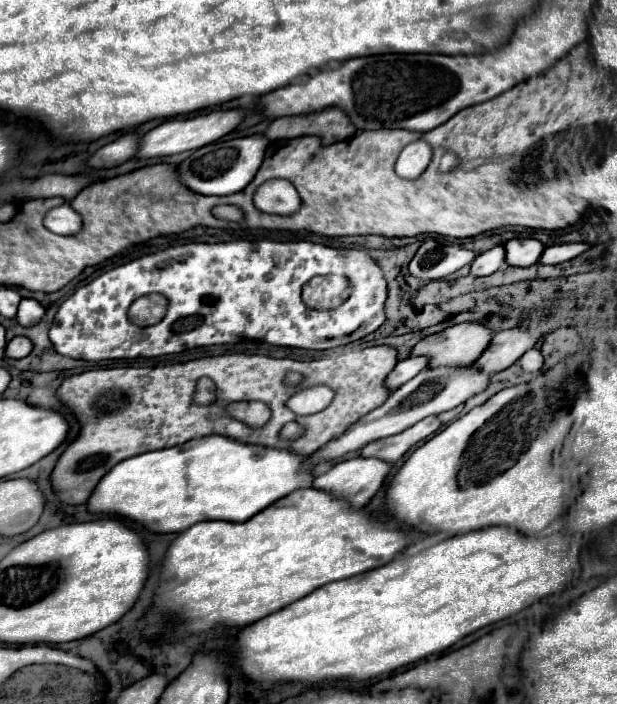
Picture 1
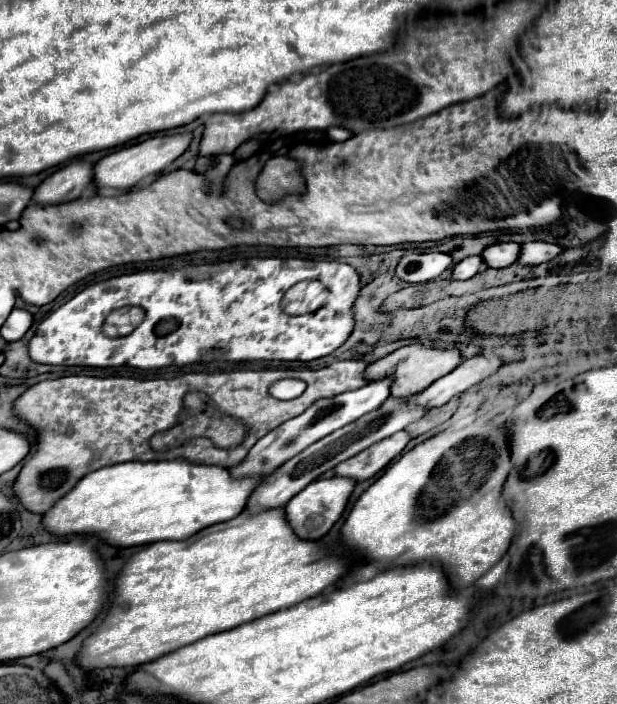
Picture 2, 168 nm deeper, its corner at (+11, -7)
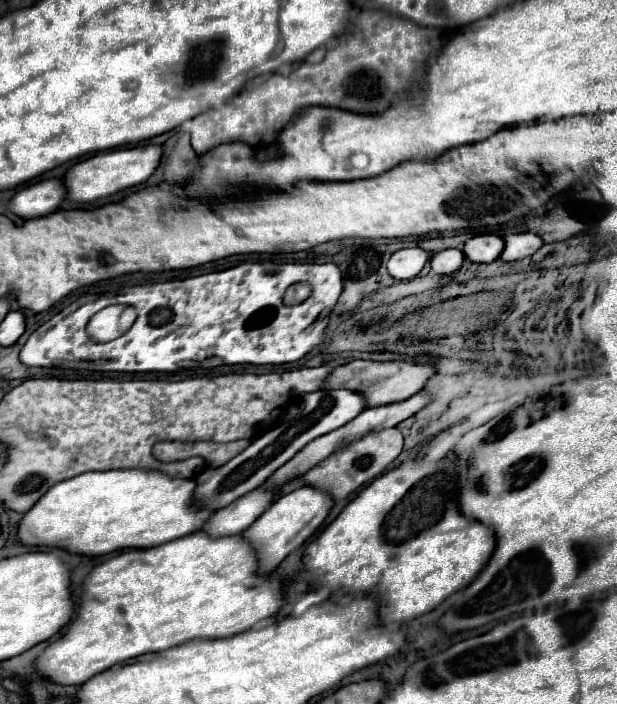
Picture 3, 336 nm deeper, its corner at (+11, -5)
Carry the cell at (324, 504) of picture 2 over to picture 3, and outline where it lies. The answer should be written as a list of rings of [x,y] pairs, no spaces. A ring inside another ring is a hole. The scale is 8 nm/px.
[[[308,485],[300,487],[300,489],[294,489],[294,491],[286,493],[286,495],[282,495],[280,499],[276,499],[276,503],[266,513],[262,513],[260,521],[254,521],[244,531],[246,539],[252,541],[252,545],[260,551],[258,553],[260,569],[262,571],[276,569],[290,551],[304,545],[316,533],[316,529],[324,523],[324,519],[332,511],[332,507],[334,507],[332,495],[328,495],[322,489],[308,487]]]

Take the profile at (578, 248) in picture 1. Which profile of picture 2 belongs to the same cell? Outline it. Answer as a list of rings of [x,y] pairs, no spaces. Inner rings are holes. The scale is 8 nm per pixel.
[[[530,241],[530,243],[524,243],[522,245],[518,263],[520,265],[540,265],[540,263],[546,263],[546,261],[554,259],[560,251],[562,251],[562,247],[558,247],[554,243]]]

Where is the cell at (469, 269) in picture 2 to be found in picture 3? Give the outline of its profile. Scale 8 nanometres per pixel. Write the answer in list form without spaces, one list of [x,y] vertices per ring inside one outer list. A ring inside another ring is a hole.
[[[446,249],[446,251],[440,251],[436,253],[432,259],[430,259],[430,265],[432,265],[432,271],[438,273],[438,275],[450,275],[454,271],[458,271],[464,263],[464,253],[460,249]]]

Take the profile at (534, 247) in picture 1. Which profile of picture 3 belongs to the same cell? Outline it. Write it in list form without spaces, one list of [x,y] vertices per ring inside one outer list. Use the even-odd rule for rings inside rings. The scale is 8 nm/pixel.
[[[478,235],[468,239],[462,251],[474,263],[492,263],[504,251],[504,241],[498,235]]]

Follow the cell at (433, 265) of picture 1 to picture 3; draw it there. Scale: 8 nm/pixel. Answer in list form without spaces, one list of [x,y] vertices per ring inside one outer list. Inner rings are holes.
[[[410,247],[410,249],[400,249],[396,251],[390,261],[388,261],[388,273],[394,279],[414,279],[420,275],[424,265],[432,259],[432,253],[420,249],[420,247]]]

